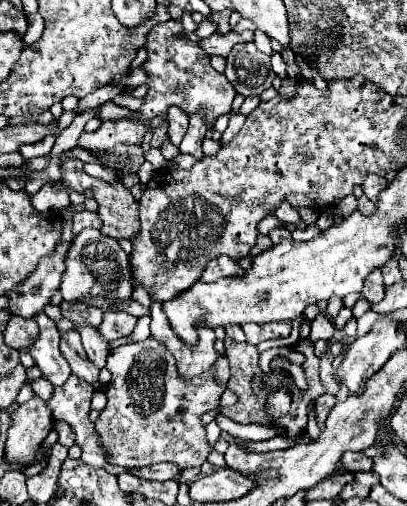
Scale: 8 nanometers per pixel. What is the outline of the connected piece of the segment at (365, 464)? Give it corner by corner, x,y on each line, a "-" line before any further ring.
344,452
340,462
348,472
366,472
372,468
372,460
366,458
362,452

